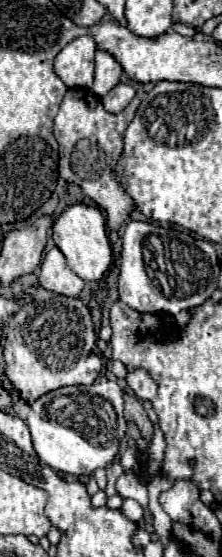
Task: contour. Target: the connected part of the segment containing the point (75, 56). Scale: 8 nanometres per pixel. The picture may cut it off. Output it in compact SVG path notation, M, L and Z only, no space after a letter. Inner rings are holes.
M92 36L74 38L58 52L54 72L68 88L90 88L94 82L94 52L96 42Z

